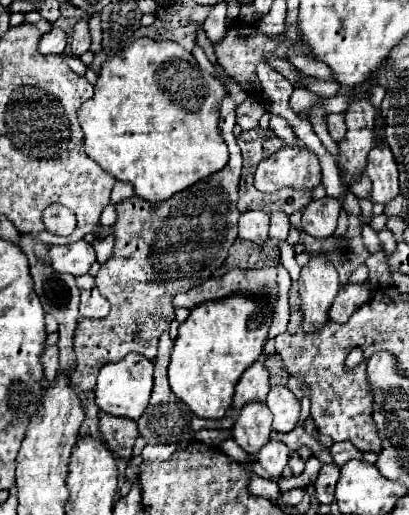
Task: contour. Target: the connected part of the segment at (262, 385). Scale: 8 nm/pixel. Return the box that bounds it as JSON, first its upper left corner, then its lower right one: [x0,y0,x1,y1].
[233,360,269,410]

